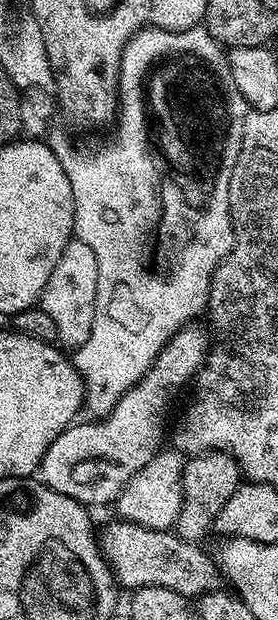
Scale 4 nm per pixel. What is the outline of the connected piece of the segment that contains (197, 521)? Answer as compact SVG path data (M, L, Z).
M197 453L189 456L184 463L182 471L182 491L184 502L174 526L175 532L185 541L199 542L199 537L204 537L213 532L218 511L226 507L226 503L234 495L234 491L242 483L240 465L232 458L231 453Z

